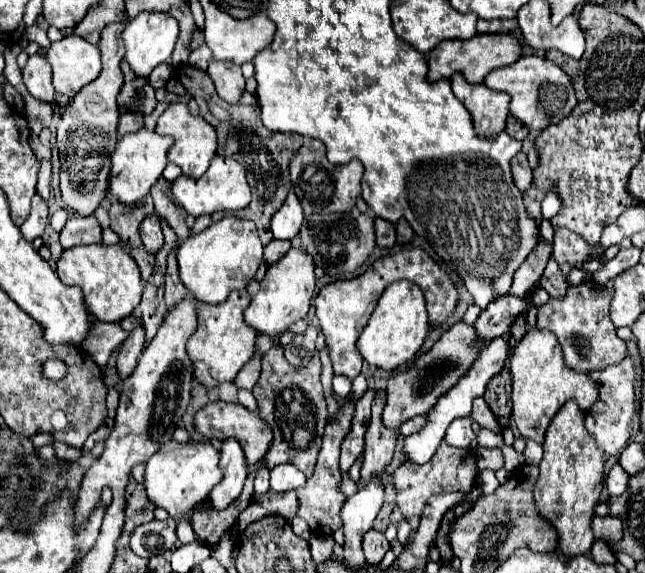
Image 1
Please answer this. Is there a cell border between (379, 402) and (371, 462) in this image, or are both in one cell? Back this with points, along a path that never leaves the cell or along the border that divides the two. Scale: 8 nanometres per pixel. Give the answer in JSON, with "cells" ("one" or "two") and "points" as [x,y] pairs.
{"cells":"one","points":[[375,445],[375,460]]}

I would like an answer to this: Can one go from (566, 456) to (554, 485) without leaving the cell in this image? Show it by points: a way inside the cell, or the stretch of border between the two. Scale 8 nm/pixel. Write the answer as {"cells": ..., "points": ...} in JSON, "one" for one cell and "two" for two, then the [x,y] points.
{"cells":"one","points":[[552,471]]}

